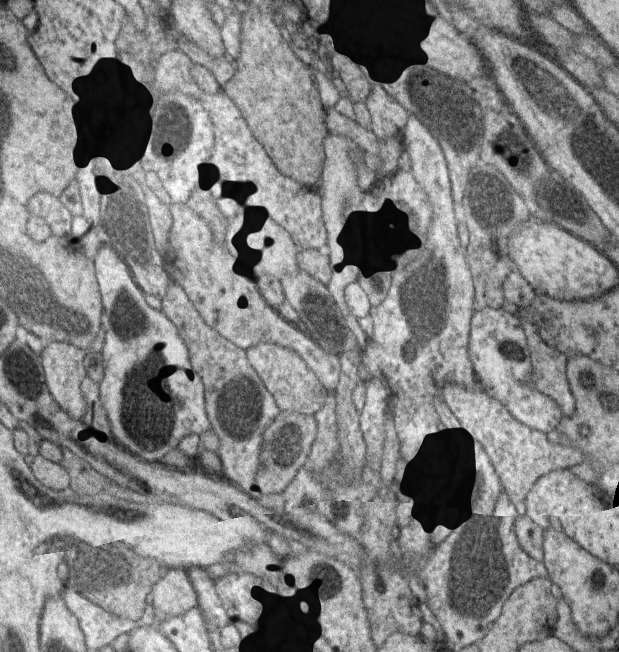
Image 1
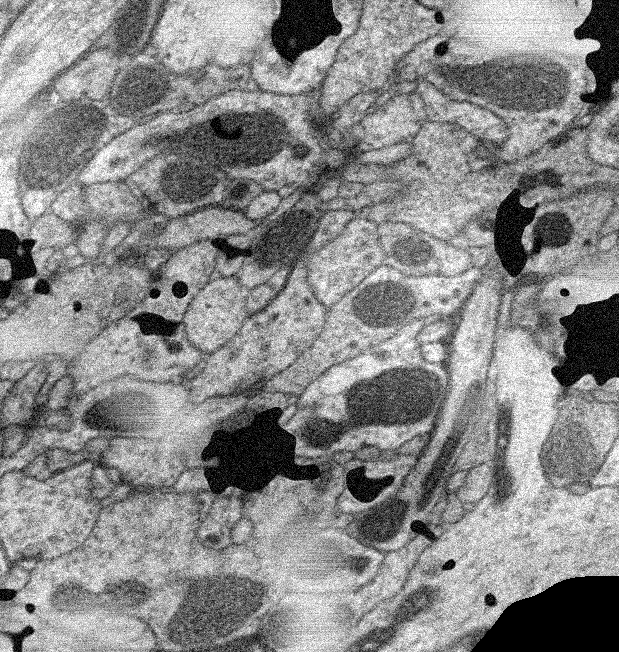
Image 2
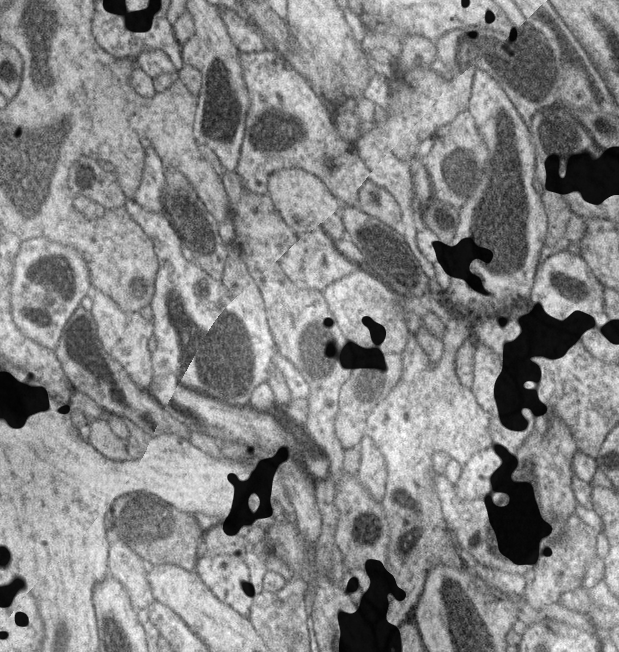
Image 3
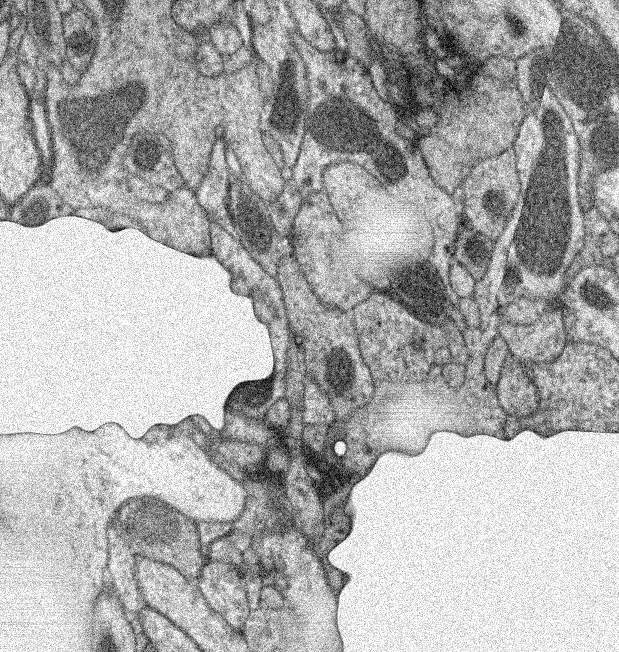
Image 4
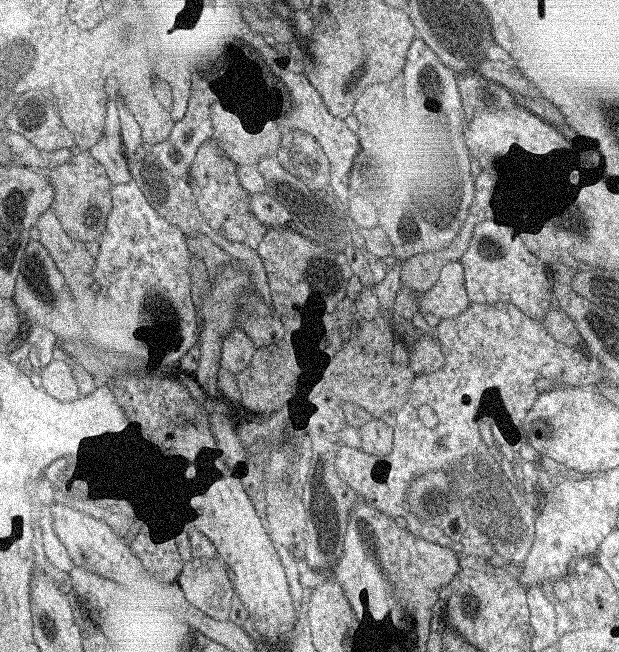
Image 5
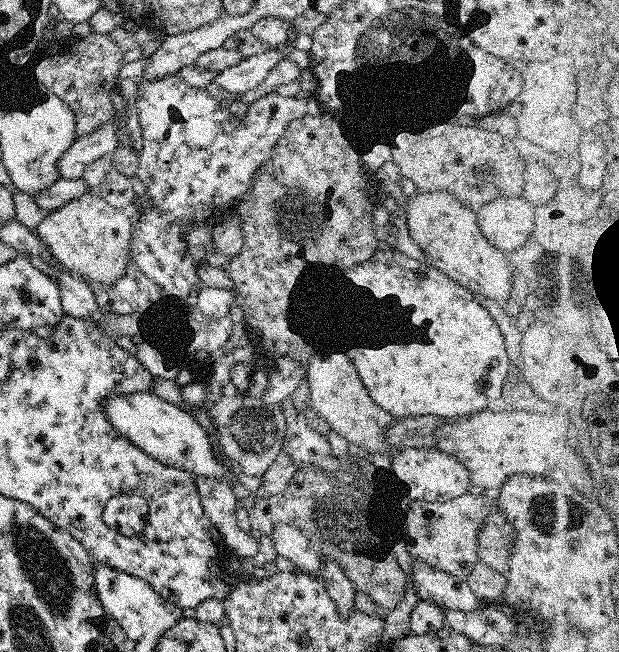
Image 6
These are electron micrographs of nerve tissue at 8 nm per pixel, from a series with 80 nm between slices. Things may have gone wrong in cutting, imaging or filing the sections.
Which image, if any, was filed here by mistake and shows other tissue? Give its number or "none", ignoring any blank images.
6

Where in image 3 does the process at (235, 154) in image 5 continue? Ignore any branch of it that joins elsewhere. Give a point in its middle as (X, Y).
(304, 201)

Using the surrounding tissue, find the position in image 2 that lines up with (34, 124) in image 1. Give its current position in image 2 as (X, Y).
(133, 547)

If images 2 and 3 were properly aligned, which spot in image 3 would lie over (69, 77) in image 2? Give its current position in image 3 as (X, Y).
(582, 69)

